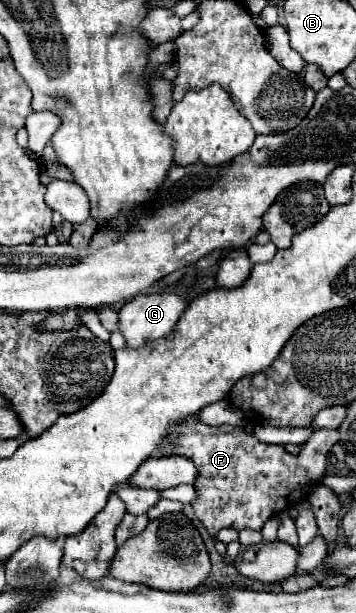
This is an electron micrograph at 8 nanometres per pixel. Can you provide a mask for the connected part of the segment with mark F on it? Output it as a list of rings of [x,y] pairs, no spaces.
[[[195,418],[171,428],[169,436],[177,434],[181,434],[181,438],[177,450],[171,454],[191,458],[199,470],[199,478],[193,484],[199,496],[193,502],[193,508],[211,536],[217,536],[221,528],[229,526],[235,530],[261,530],[269,518],[299,504],[299,500],[307,498],[311,486],[325,474],[327,452],[339,440],[337,430],[315,430],[305,442],[301,454],[293,456],[283,446],[263,444],[247,436],[243,428],[205,426]]]

